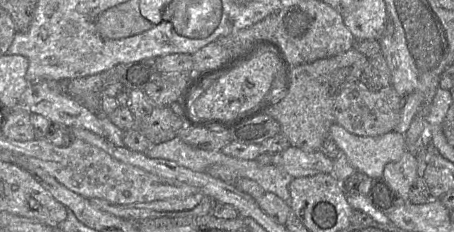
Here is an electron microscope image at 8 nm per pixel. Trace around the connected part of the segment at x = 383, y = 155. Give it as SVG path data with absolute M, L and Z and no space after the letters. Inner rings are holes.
M333 123L328 138L344 153L356 171L370 178L383 177L386 164L398 161L407 151L404 135L395 131L374 137L362 137Z

